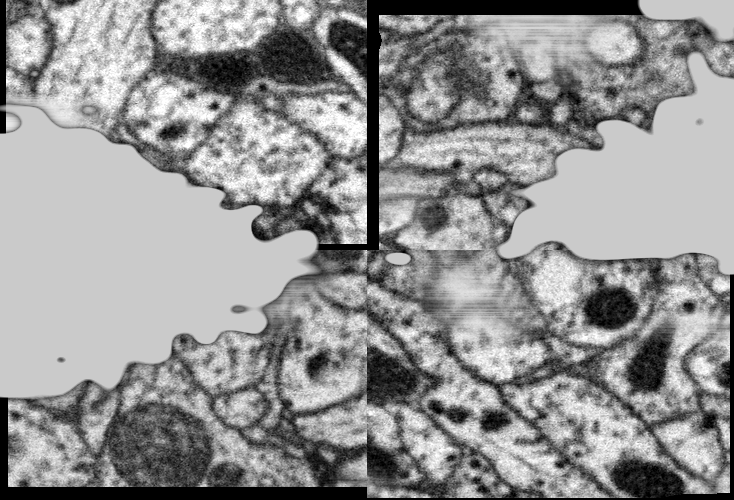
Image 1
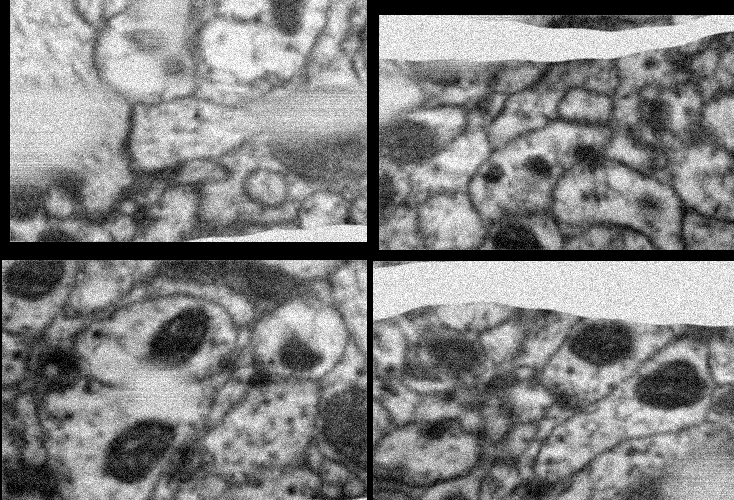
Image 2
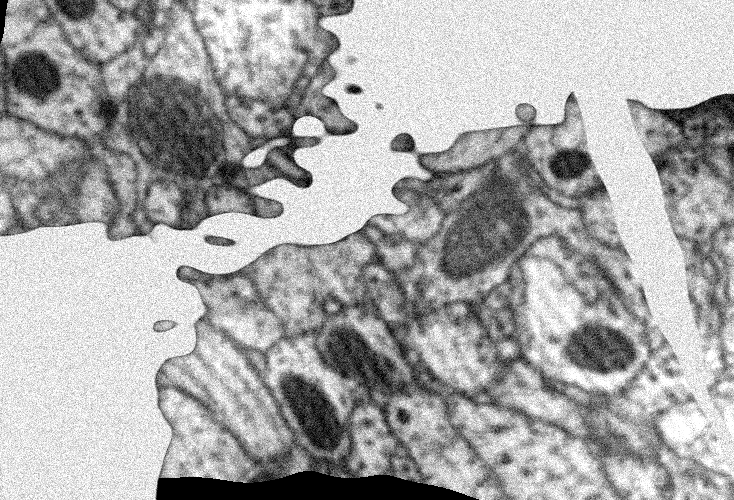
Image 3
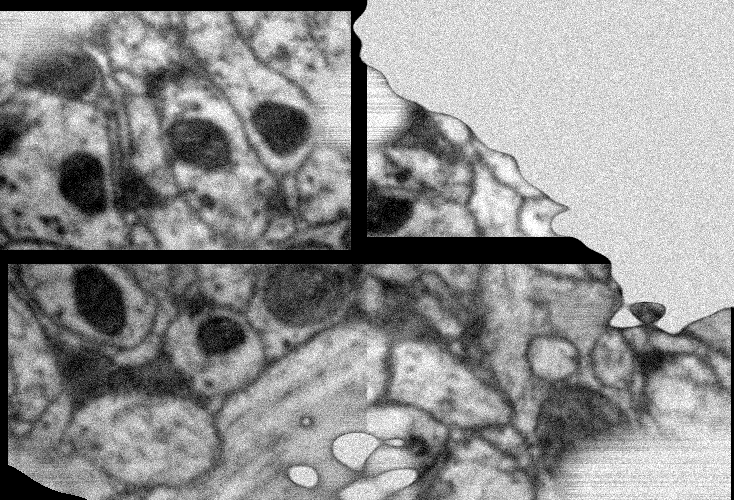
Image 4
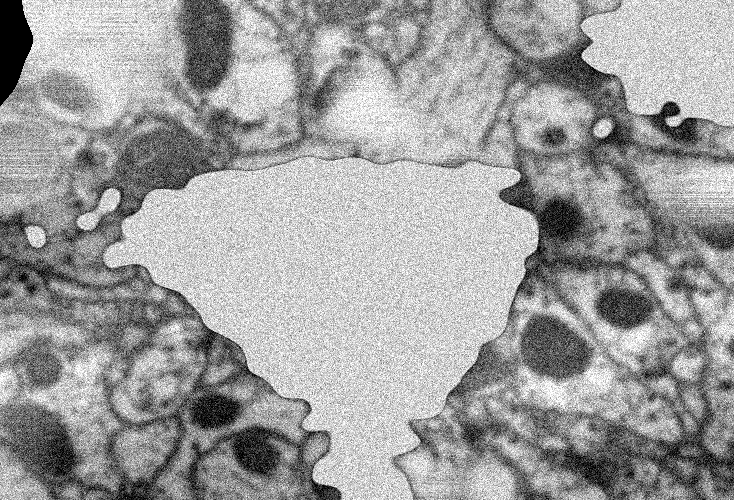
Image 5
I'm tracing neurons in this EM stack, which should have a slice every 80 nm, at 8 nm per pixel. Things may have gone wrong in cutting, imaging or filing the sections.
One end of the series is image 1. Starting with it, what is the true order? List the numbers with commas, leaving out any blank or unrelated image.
1, 3, 4, 2, 5

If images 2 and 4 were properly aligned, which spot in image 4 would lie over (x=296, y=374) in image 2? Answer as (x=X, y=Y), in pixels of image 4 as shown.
(x=226, y=314)

